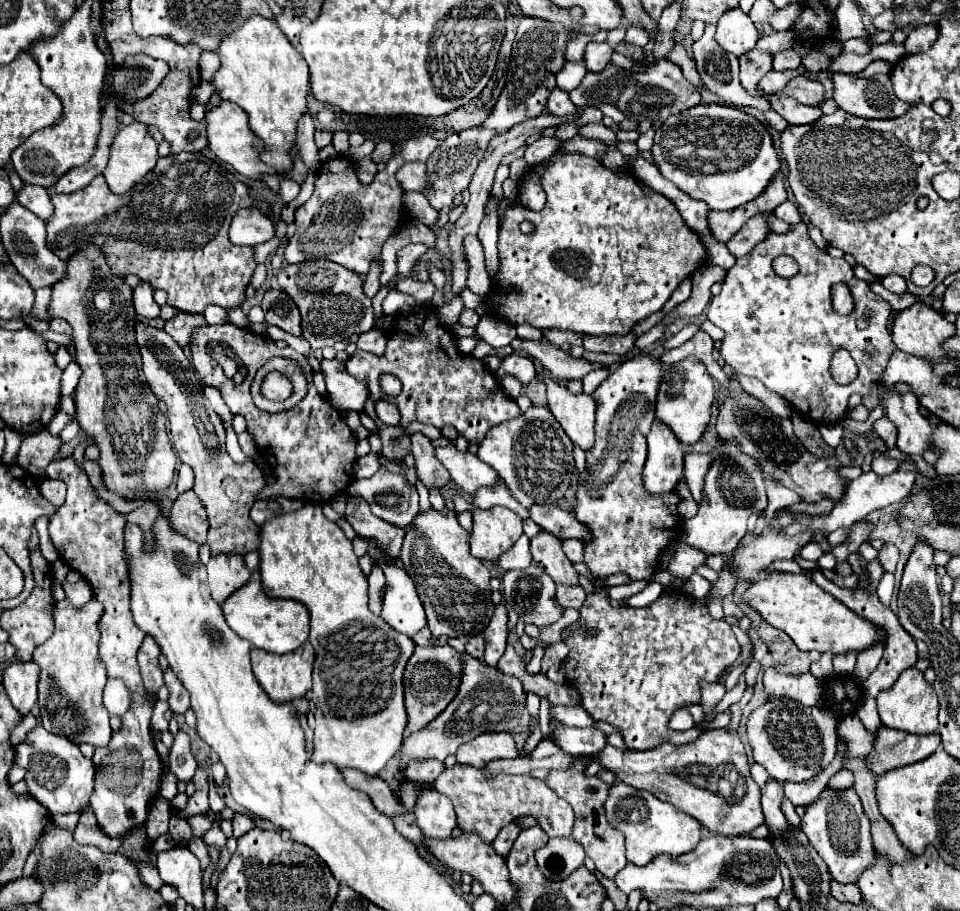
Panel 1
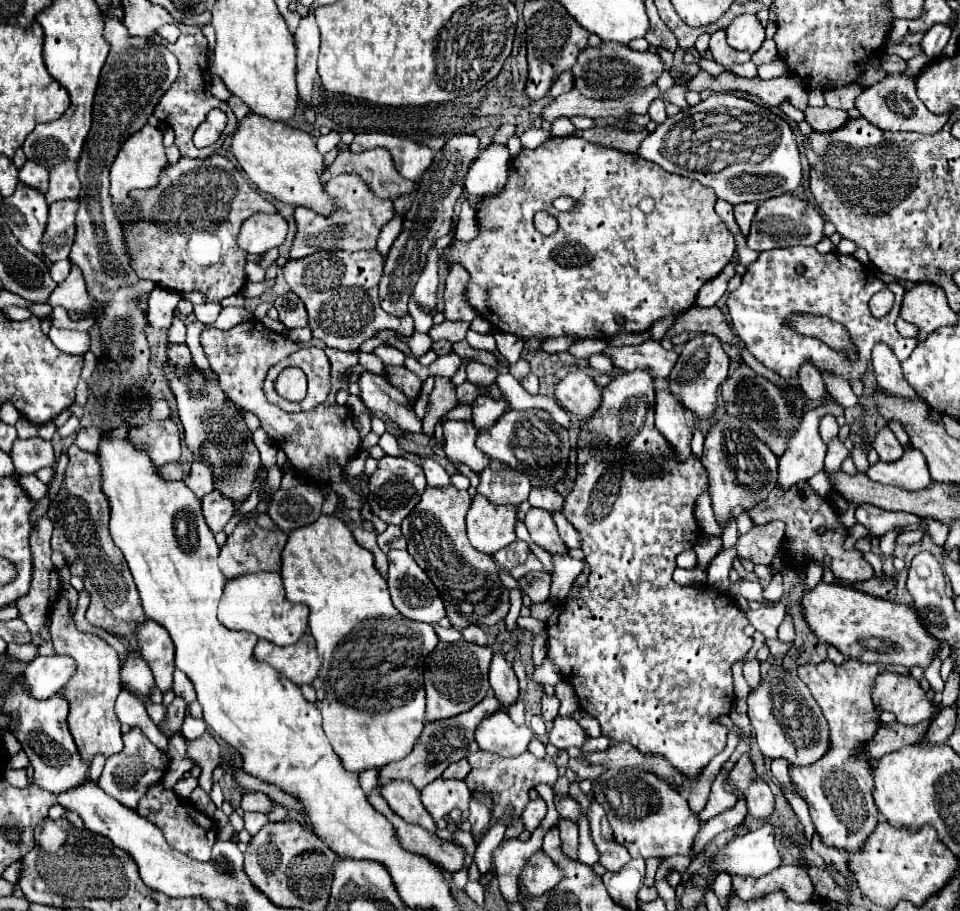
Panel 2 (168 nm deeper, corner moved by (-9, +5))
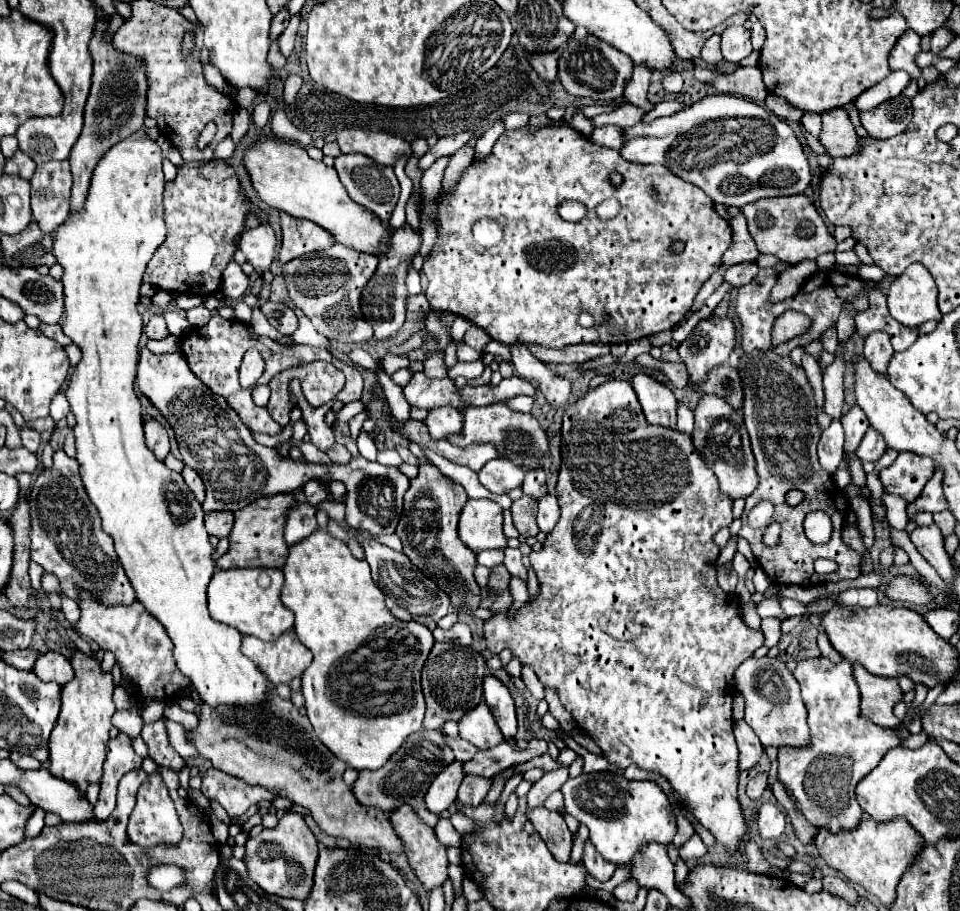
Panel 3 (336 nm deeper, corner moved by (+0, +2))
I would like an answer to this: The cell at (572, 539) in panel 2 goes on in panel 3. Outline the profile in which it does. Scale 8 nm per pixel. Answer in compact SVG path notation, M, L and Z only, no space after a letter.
M547 493L539 499L539 513L537 513L537 523L543 533L551 533L553 525L559 519L559 505L557 497L553 493Z

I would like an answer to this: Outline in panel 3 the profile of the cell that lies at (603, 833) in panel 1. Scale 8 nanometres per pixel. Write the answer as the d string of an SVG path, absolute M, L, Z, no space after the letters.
M589 841L585 843L583 863L585 863L585 869L587 869L597 881L601 881L601 883L609 881L609 879L613 877L615 869L617 869L617 865L611 863L611 861L607 861L607 859L603 859L603 857L595 851L595 847L593 847Z

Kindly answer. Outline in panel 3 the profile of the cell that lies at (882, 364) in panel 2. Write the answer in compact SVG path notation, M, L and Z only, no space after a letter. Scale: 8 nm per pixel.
M885 331L869 333L865 337L863 355L867 357L867 361L871 363L871 367L875 371L885 373L887 365L889 365L889 359L893 357L893 347L891 347L891 341L889 341L889 335Z

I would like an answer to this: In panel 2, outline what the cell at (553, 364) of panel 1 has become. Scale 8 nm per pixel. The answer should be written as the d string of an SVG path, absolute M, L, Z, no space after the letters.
M648 340L638 346L622 346L622 348L608 346L602 354L612 358L612 364L626 372L638 368L650 368L654 378L666 378L678 358L674 350L664 350L660 342L654 340Z

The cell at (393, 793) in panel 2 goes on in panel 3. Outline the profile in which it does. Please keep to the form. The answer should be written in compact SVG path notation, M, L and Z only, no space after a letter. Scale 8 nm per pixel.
M399 807L391 815L391 823L393 823L393 827L395 827L395 831L397 831L397 835L399 835L401 843L403 843L409 865L415 871L415 875L419 877L419 881L423 883L425 891L433 891L435 887L443 887L443 883L447 881L449 861L447 861L445 847L435 837L435 831L431 827L423 825L423 821L419 821L419 815L411 807Z

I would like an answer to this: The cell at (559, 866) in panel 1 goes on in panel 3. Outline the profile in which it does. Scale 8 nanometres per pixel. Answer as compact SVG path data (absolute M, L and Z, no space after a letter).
M535 807L535 809L527 811L527 819L533 823L535 831L539 831L539 835L547 843L549 851L553 853L553 857L561 863L567 863L569 853L571 853L573 835L567 829L563 817L557 815L557 811L549 811L545 807Z

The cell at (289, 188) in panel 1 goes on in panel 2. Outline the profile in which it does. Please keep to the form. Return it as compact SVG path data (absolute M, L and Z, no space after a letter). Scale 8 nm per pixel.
M386 148L366 150L364 154L352 154L350 150L340 152L320 178L326 183L342 172L358 174L360 178L364 178L364 182L378 198L392 200L398 194L412 194L416 190L414 182L408 182L400 178L400 174L396 174L396 168L392 166L392 156Z

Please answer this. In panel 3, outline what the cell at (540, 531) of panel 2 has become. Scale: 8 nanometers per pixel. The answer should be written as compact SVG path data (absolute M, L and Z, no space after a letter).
M521 495L521 499L513 501L511 505L511 513L513 513L513 525L517 527L517 531L523 537L535 537L539 533L537 527L537 501L529 495Z

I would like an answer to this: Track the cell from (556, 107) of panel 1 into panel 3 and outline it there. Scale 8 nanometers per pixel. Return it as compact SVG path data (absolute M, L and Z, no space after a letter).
M553 51L553 53L533 53L529 55L529 61L531 65L537 69L537 73L549 81L555 81L557 77L557 59L559 59L559 51Z

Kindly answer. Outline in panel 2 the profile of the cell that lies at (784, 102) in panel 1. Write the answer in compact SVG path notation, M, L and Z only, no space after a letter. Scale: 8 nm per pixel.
M808 106L804 110L804 116L806 116L806 122L812 126L812 130L818 130L818 132L836 130L848 120L848 114L844 110L834 110L830 106L822 106L822 108Z

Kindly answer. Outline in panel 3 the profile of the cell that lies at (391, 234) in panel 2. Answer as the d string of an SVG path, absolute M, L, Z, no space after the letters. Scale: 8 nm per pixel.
M457 133L457 135L449 135L449 137L441 137L433 147L429 147L429 151L425 153L425 157L421 159L421 171L429 169L431 163L441 157L441 155L453 155L457 149L461 149L463 145L469 143L469 139L473 137L473 133Z

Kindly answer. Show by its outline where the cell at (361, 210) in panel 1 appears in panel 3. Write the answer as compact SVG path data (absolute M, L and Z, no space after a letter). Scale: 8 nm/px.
M281 213L281 233L283 233L283 245L279 253L281 263L287 263L305 253L327 249L327 245L333 245L325 229L319 229L319 225L311 221L295 219L287 213Z

